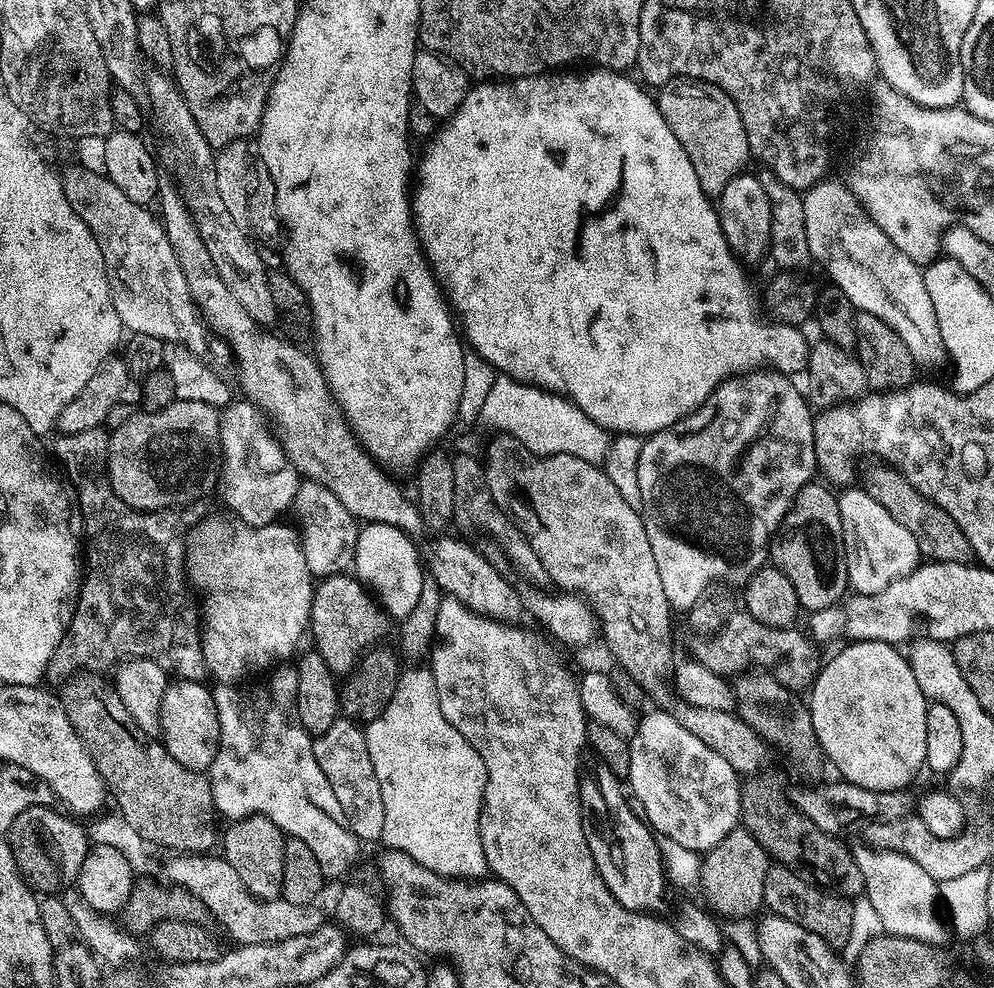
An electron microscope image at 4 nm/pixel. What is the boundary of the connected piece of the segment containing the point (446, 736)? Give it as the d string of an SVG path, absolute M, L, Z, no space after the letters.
M401 671L390 706L367 724L364 737L382 790L384 821L380 840L383 847L410 854L414 862L439 876L463 878L468 882L487 877L490 871L480 837L480 812L484 808L484 787L488 781L486 766L476 747L446 722L431 671Z

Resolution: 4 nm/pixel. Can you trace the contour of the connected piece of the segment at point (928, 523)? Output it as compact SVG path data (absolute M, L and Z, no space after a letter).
M875 465L864 482L864 489L880 505L893 514L898 522L910 530L918 542L920 553L923 557L939 563L964 564L971 563L975 557L969 539L962 532L954 518L948 511L942 509L937 503L925 498L913 484L895 468L885 465Z

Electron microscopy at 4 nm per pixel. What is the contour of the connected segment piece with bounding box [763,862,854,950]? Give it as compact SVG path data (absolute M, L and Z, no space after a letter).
M780 862L773 863L768 869L763 887L764 901L773 915L782 916L798 925L809 935L816 935L841 950L850 934L852 925L853 901L844 895L824 889L811 879L806 880L795 869Z

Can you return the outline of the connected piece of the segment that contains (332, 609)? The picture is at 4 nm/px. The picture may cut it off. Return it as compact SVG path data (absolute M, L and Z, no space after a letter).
M355 575L326 576L315 585L312 593L310 636L316 639L315 651L320 653L320 657L326 662L326 666L330 666L332 672L351 672L365 649L383 641L380 639L387 634L388 623L388 613Z

